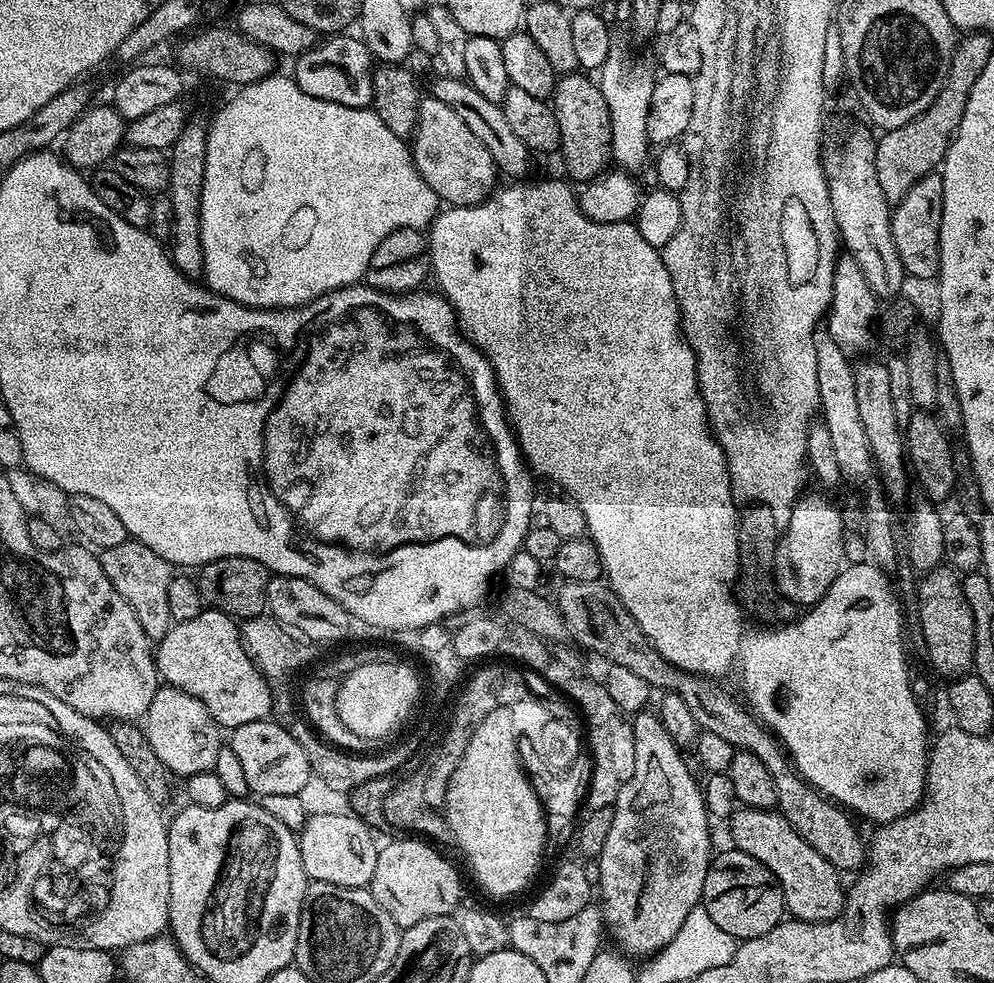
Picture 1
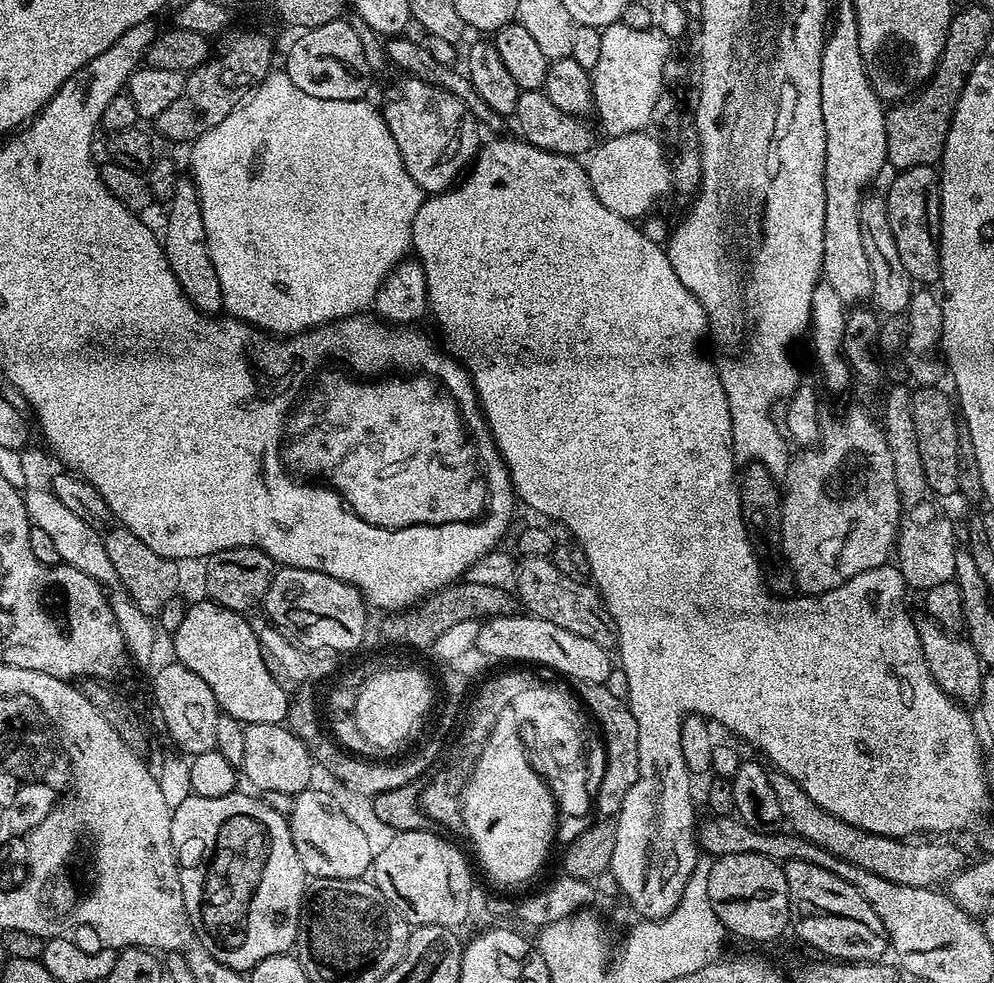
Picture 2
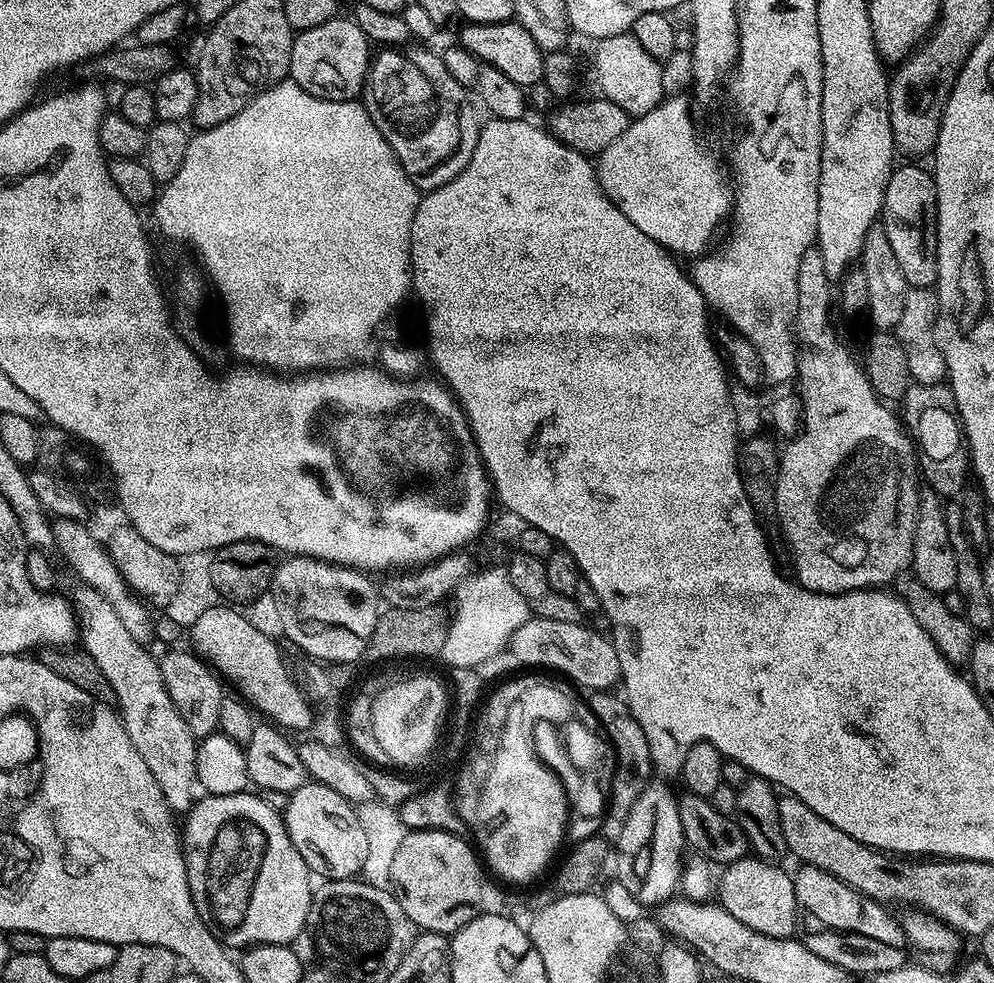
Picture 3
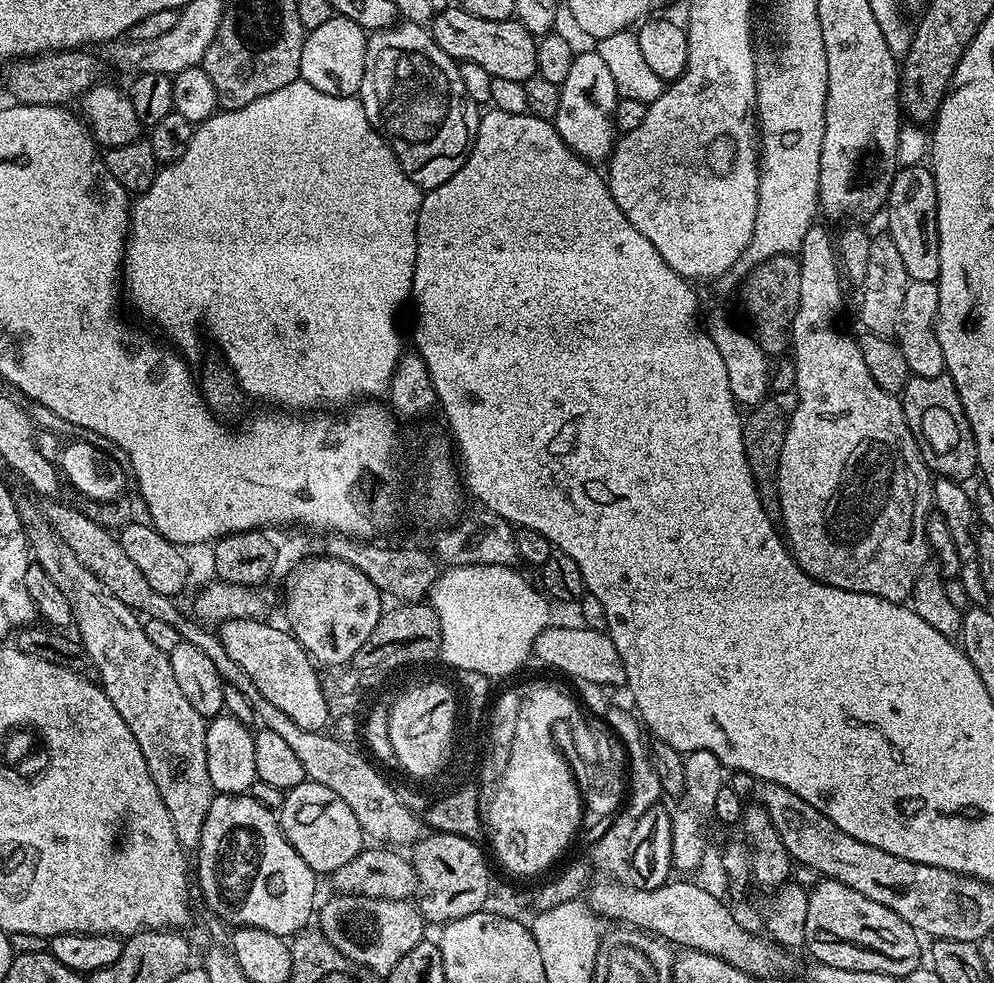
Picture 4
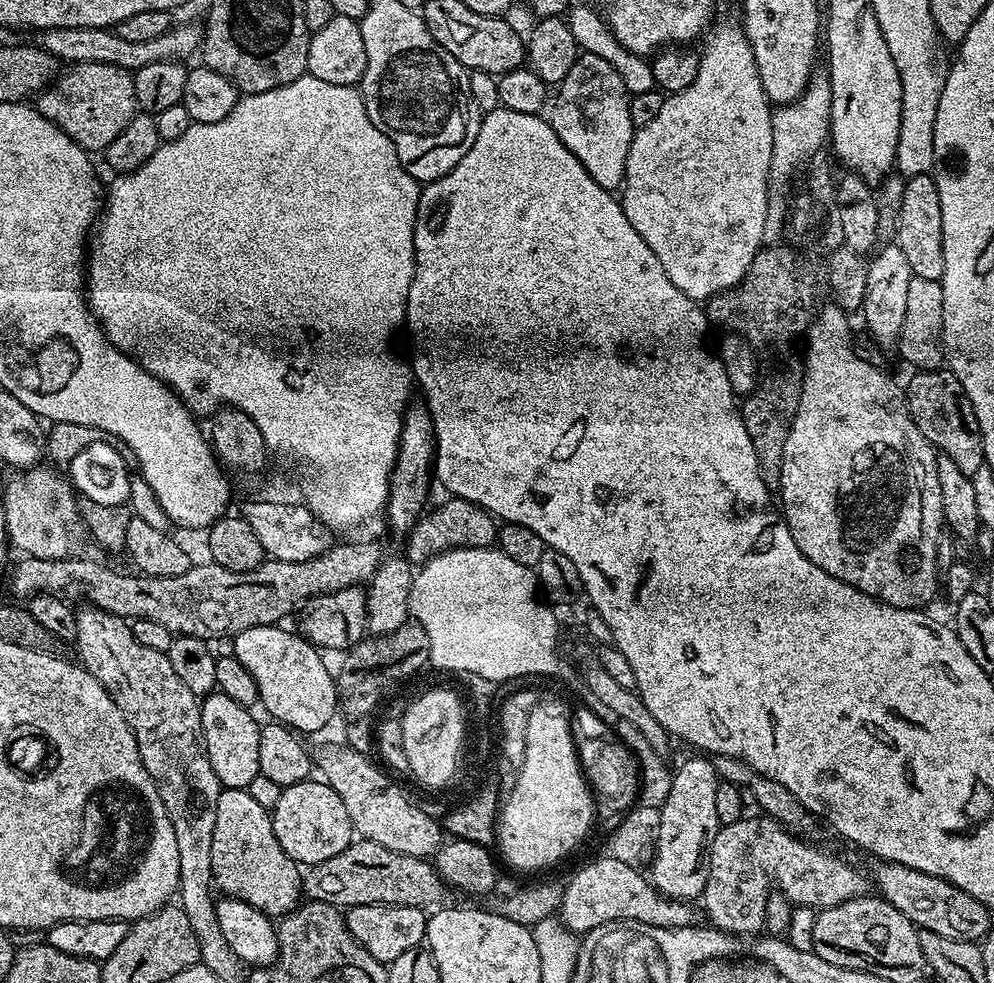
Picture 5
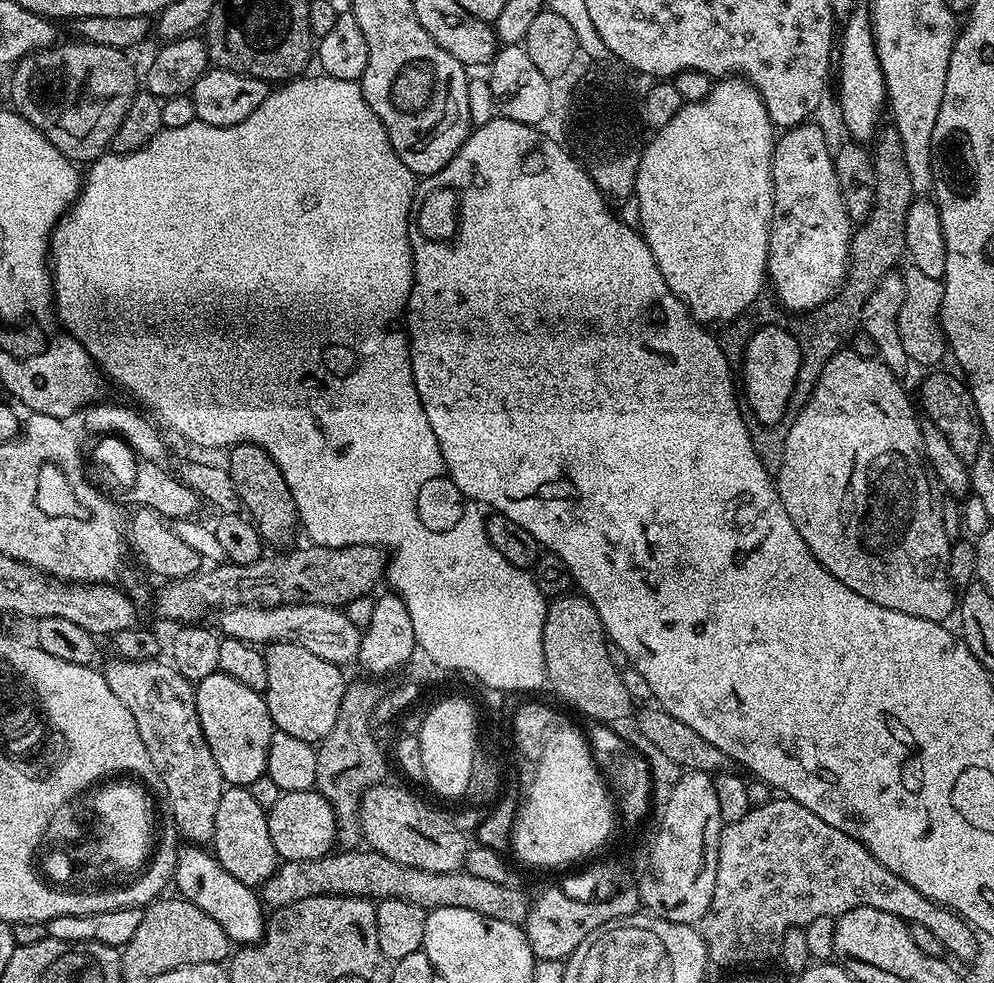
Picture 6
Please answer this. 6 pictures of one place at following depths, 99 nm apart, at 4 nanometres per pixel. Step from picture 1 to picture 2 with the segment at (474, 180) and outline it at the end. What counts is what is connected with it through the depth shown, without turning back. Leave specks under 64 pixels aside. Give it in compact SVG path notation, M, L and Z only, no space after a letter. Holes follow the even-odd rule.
M404 78L396 97L382 111L394 142L398 142L398 154L419 188L428 194L446 192L461 179L478 151L478 121L464 101L433 84Z

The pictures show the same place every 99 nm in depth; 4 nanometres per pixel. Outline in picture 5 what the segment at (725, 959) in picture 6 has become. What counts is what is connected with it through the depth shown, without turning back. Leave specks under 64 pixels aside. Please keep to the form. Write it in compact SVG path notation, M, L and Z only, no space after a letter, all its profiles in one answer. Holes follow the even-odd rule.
M752 814L738 822L723 825L714 838L714 846L710 846L708 881L702 897L712 919L709 920L711 927L740 938L763 933L772 879L776 879L775 887L793 905L817 910L838 906L838 902L846 902L869 891L868 876L864 877L842 857L806 841L769 815Z

